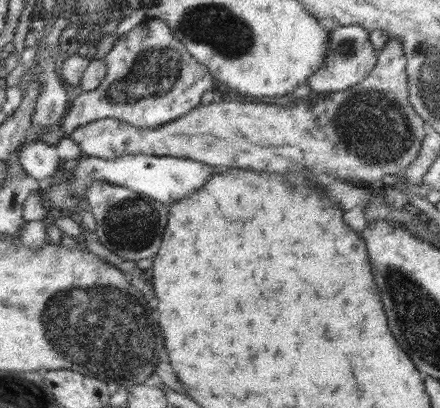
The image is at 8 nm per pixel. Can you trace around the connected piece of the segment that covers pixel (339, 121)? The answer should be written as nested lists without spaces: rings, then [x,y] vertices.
[[[388,39],[370,74],[353,87],[342,92],[316,93],[297,99],[289,106],[262,104],[252,98],[220,95],[215,102],[200,105],[182,119],[156,128],[136,128],[118,119],[101,119],[78,127],[71,137],[83,154],[114,160],[129,154],[175,156],[209,164],[217,169],[252,168],[258,172],[298,172],[310,170],[314,174],[330,174],[340,180],[356,178],[364,185],[374,185],[384,178],[399,176],[420,150],[424,122],[416,116],[408,99],[405,73],[405,54],[398,39]]]

